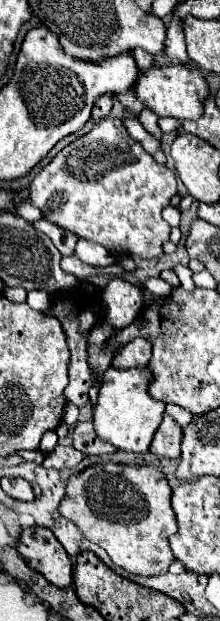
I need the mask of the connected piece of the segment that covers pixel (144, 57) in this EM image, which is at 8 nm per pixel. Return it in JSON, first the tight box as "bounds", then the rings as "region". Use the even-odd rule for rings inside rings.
{"bounds":[133,47,153,71],"region":[[[141,47],[133,49],[133,57],[135,57],[135,61],[137,61],[139,71],[147,71],[149,67],[153,67],[153,55],[147,53],[145,49],[141,49]]]}

